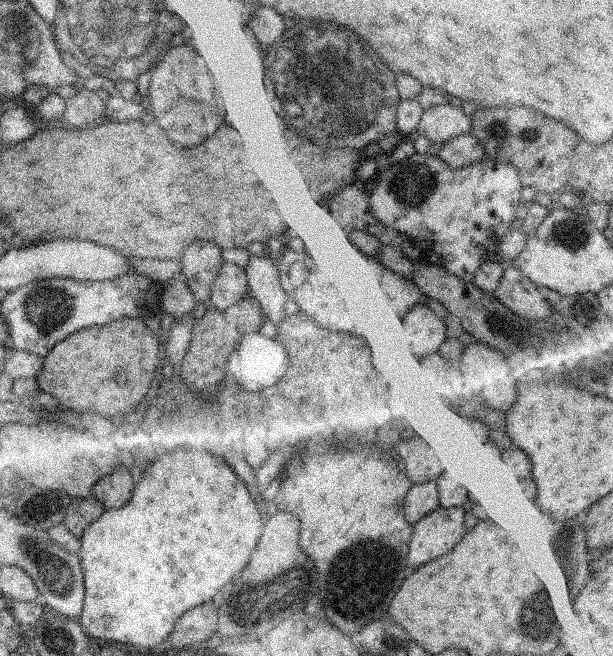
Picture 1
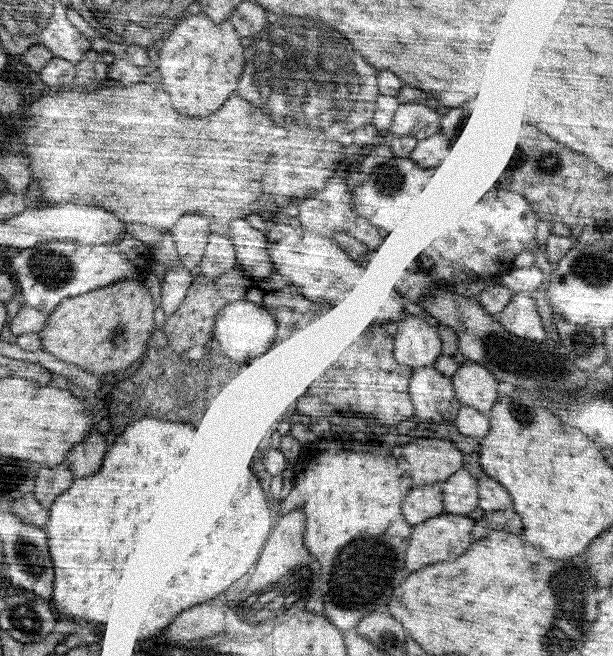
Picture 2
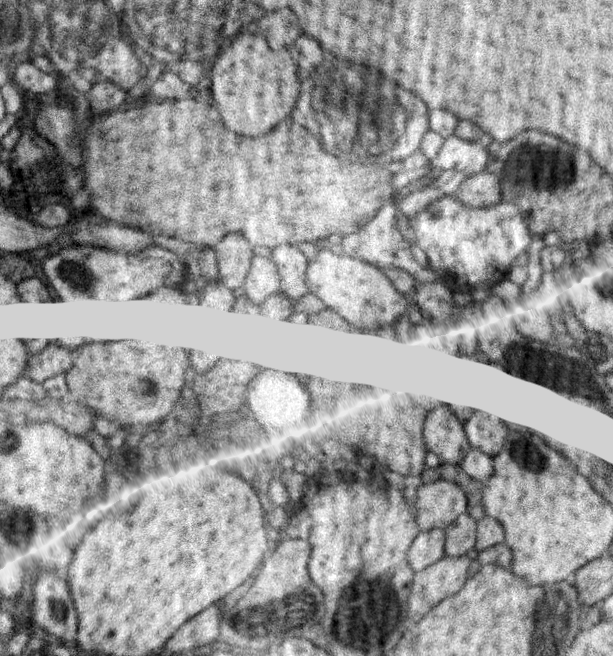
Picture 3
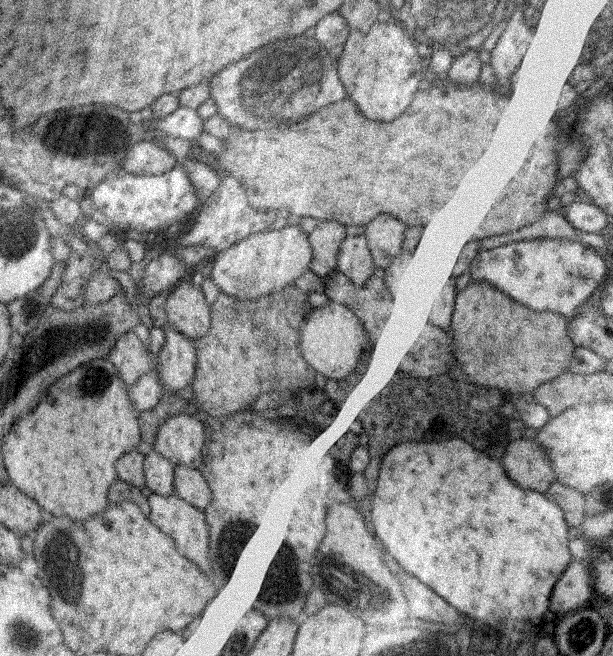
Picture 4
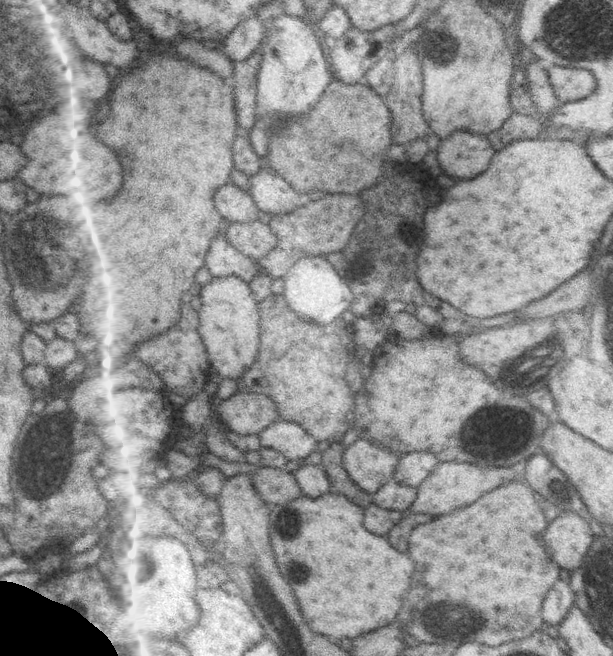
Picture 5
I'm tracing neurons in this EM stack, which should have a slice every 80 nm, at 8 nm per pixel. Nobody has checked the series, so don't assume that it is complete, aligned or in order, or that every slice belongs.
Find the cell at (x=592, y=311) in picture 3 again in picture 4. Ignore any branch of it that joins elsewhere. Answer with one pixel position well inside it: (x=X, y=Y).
(x=5, y=261)

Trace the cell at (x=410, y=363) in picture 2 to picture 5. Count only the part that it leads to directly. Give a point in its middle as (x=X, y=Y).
(x=246, y=413)

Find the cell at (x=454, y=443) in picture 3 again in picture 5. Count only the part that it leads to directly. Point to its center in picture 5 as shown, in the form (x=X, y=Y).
(x=290, y=441)

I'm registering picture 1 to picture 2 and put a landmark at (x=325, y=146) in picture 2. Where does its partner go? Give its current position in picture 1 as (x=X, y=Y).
(x=351, y=152)

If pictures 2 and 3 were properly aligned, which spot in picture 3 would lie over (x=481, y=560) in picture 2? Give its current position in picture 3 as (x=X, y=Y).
(x=471, y=597)

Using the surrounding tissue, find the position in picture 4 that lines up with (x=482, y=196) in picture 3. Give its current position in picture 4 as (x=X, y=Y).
(x=143, y=161)

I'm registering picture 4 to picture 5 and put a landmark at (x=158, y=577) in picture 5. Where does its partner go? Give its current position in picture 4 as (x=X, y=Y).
(x=4, y=264)

